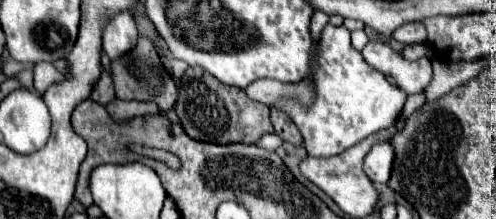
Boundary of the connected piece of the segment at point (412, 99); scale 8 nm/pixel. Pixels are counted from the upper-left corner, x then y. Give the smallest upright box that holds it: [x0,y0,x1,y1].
[397,93,425,132]

